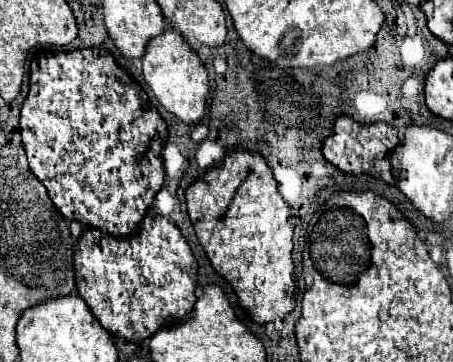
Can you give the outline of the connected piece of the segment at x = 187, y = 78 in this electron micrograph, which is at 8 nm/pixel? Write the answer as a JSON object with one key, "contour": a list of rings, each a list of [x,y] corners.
{"contour":[[[166,28],[164,36],[156,36],[156,40],[148,44],[148,52],[142,58],[142,74],[146,84],[152,88],[156,100],[182,122],[198,124],[204,118],[206,100],[210,92],[206,68],[200,62],[198,54],[192,52],[192,48],[184,44],[184,38],[176,36],[172,28]]]}

